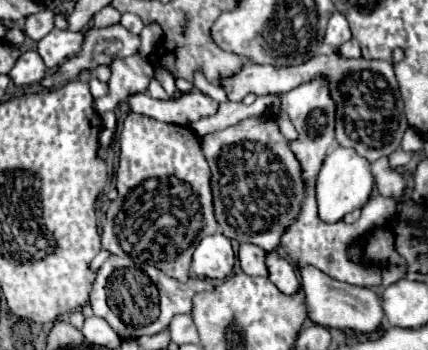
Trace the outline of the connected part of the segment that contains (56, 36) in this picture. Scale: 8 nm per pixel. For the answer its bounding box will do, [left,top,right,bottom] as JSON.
[38,28,84,68]

